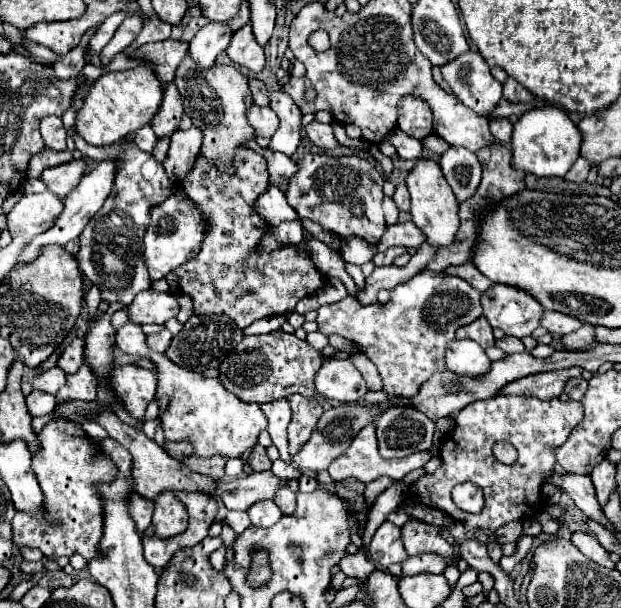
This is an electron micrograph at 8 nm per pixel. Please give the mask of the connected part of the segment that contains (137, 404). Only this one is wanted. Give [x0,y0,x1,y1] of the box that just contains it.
[112,366,156,418]

